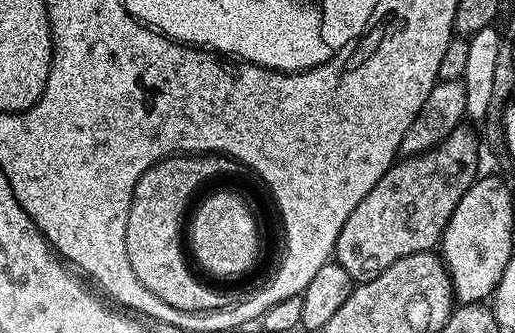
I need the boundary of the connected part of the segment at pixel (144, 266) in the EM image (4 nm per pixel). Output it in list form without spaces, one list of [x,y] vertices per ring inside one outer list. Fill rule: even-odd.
[[[185,153],[154,164],[138,181],[130,205],[130,217],[126,223],[126,251],[138,279],[152,292],[158,293],[163,303],[193,313],[199,311],[215,313],[229,305],[230,298],[226,292],[203,287],[188,272],[190,259],[186,254],[182,228],[190,211],[188,202],[191,201],[192,194],[207,179],[212,179],[215,175],[232,175],[236,170],[238,170],[236,160],[226,155]]]

